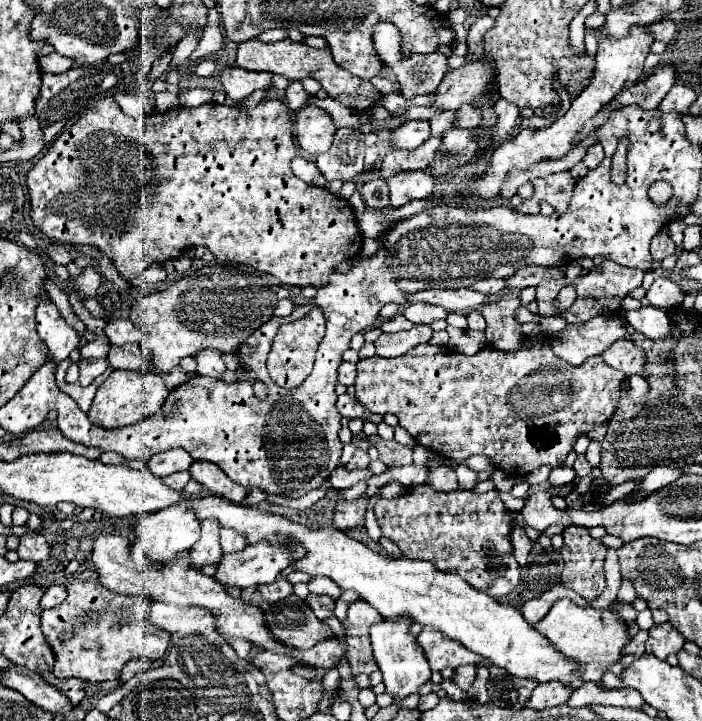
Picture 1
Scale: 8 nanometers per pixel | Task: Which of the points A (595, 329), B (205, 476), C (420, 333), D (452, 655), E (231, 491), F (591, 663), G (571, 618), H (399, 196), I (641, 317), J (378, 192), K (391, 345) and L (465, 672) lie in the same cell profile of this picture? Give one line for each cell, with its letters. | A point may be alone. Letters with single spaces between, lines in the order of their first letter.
A
B E
C K
D
F G
H
I
J
L

